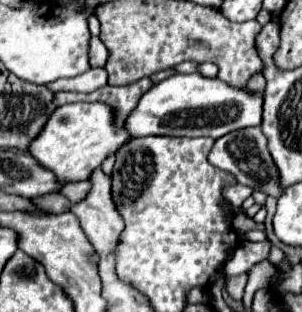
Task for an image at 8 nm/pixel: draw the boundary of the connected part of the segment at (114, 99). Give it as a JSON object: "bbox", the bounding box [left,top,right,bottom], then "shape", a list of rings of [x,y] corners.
{"bbox":[53,77,153,125],"shape":[[[145,77],[141,81],[135,81],[131,85],[123,85],[123,87],[113,87],[113,85],[105,85],[97,91],[91,93],[55,93],[53,103],[55,105],[65,105],[65,103],[93,103],[93,101],[101,101],[105,105],[109,105],[113,109],[113,117],[117,117],[117,125],[123,125],[125,117],[129,115],[129,111],[135,109],[139,97],[149,91],[153,87],[151,79]]]}

